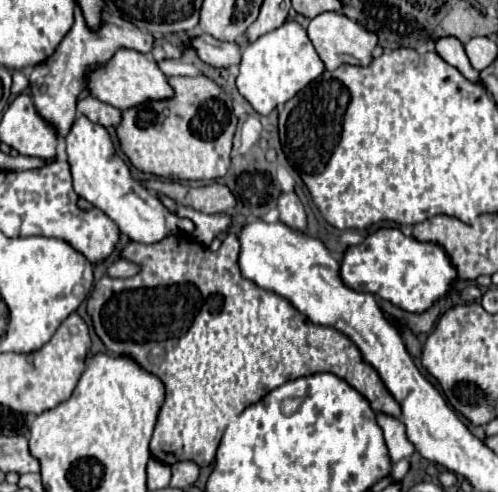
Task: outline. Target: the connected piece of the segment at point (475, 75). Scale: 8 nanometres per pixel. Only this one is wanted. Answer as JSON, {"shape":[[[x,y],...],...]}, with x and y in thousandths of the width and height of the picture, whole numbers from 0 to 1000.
{"shape":[[[914,75],[882,79],[878,91],[873,91],[873,100],[878,100],[878,108],[882,108],[902,132],[918,136],[918,140],[930,148],[930,157],[938,157],[946,169],[966,169],[966,165],[962,165],[962,144],[954,144],[954,140],[946,136],[946,128],[942,128],[942,120],[938,120],[938,112],[934,112],[934,100],[930,100],[930,91],[926,91],[922,79],[914,79]]]}

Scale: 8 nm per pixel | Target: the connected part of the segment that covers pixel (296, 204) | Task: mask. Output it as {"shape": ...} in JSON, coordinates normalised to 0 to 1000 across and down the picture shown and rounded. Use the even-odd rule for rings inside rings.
{"shape":[[[568,392],[560,400],[556,421],[560,421],[564,453],[572,453],[584,465],[612,470],[612,461],[616,461],[612,425],[608,425],[608,417],[604,417],[604,409],[600,409],[600,400],[592,392]]]}

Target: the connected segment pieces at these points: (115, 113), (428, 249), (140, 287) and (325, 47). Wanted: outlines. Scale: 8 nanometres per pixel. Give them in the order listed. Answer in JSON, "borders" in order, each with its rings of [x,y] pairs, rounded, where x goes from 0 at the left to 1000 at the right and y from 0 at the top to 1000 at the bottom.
{"borders":[[[[183,193],[159,201],[155,226],[163,234],[171,234],[179,246],[199,250],[207,258],[231,258],[243,246],[243,226],[239,222],[231,222],[227,213],[215,213],[215,209],[207,209],[207,205],[199,205]]],[[[793,461],[757,465],[737,478],[729,494],[697,502],[681,555],[701,587],[761,600],[765,608],[825,636],[849,636],[861,628],[882,604],[898,600],[906,571],[914,567],[914,543],[882,498],[813,482]]],[[[456,474],[436,510],[400,498],[380,478],[335,478],[327,490],[303,498],[259,490],[243,506],[243,522],[275,535],[279,555],[255,567],[203,563],[175,608],[175,636],[183,644],[187,673],[211,697],[211,705],[231,722],[263,722],[287,750],[315,762],[331,783],[331,815],[315,843],[299,921],[335,945],[371,933],[384,933],[404,949],[424,945],[432,937],[432,917],[452,860],[452,852],[428,843],[432,803],[456,811],[484,807],[480,827],[488,835],[496,823],[520,815],[572,774],[645,754],[665,754],[713,787],[745,819],[749,835],[801,848],[801,819],[785,807],[761,758],[737,734],[729,734],[717,701],[669,665],[629,661],[576,608],[528,591],[504,571],[488,567],[476,539],[476,514],[480,490],[472,474]]],[[[673,22],[641,26],[637,35],[629,35],[620,55],[616,55],[616,71],[620,71],[620,79],[624,79],[624,87],[637,104],[637,112],[645,116],[657,144],[673,144],[689,128],[741,132],[749,120],[749,100],[757,96],[753,67],[741,67],[721,47],[705,43],[689,26],[673,26]]]]}

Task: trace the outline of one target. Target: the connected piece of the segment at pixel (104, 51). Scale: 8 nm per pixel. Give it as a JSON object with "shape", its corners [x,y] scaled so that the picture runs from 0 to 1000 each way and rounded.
{"shape":[[[151,6],[151,47],[143,63],[127,75],[110,108],[94,116],[94,124],[70,132],[58,152],[70,222],[102,258],[110,258],[118,278],[131,278],[139,270],[155,238],[155,226],[151,226],[155,193],[171,181],[175,144],[219,124],[239,96],[271,100],[279,108],[299,108],[307,96],[307,71],[279,63],[271,51],[263,51],[259,43],[247,43],[243,35],[227,35],[219,22],[207,22],[207,43],[199,47],[199,59],[175,59],[175,43],[167,43],[167,26],[159,10]]]}

